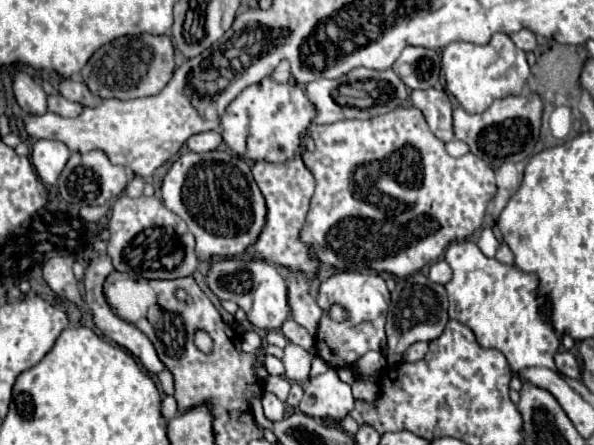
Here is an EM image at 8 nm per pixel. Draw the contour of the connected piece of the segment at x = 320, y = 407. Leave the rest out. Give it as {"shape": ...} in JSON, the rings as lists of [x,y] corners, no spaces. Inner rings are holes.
{"shape":[[[335,369],[313,377],[299,403],[299,411],[315,419],[345,419],[353,409],[351,387],[337,377]]]}

